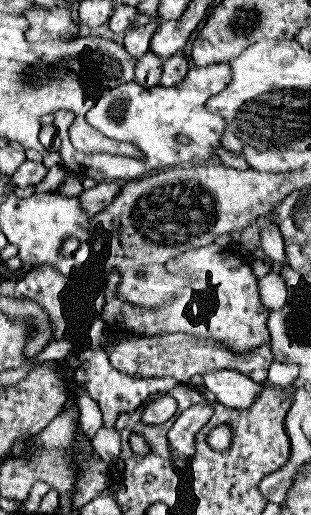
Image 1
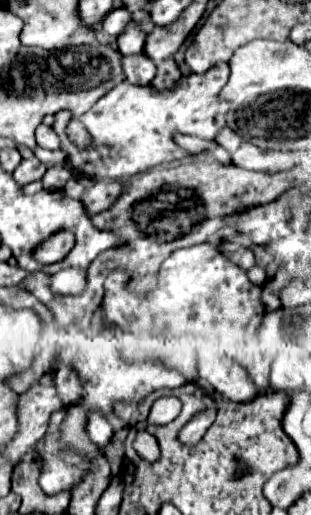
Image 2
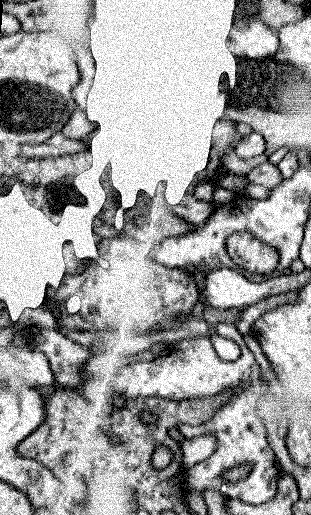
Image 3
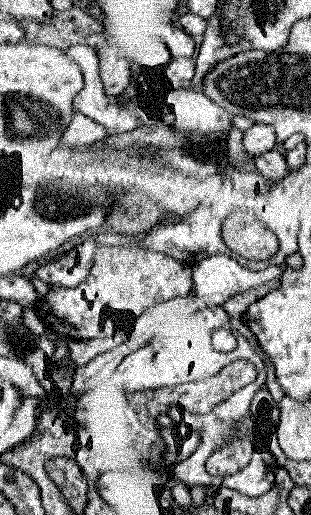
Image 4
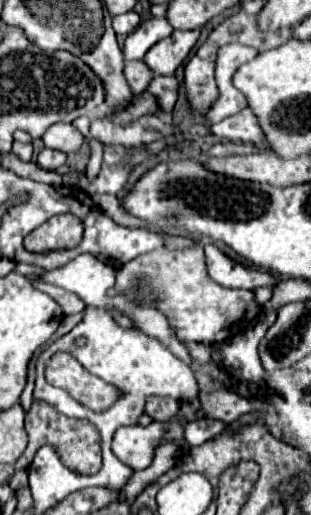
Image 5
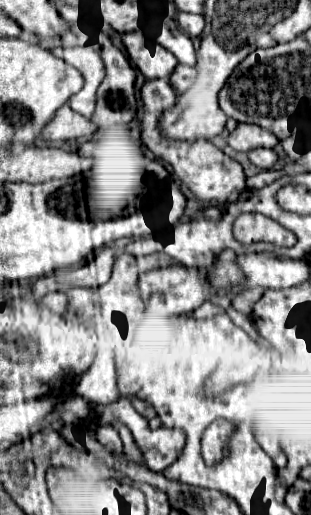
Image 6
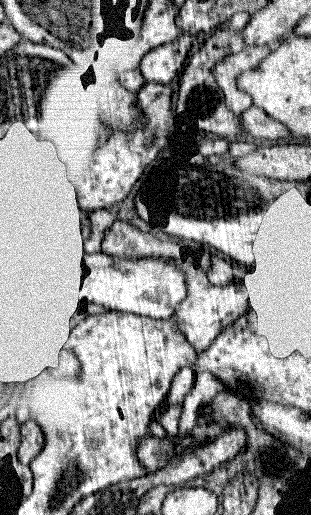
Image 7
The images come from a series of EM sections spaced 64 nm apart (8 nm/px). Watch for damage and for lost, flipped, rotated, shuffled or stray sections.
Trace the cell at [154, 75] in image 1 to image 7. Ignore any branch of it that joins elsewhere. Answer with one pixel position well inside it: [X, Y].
[132, 80]

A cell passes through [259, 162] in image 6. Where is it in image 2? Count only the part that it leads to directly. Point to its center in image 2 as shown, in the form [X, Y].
[30, 171]

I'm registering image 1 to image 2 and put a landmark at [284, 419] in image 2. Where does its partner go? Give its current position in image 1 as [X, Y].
[278, 419]

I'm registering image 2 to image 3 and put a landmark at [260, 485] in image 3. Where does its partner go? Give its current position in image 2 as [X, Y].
[53, 476]

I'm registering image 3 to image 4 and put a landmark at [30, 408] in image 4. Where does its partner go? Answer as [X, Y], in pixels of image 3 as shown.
[40, 400]

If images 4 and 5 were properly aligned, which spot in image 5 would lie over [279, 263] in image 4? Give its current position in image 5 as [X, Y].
[24, 264]

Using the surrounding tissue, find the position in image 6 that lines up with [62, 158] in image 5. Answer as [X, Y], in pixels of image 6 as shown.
[254, 158]

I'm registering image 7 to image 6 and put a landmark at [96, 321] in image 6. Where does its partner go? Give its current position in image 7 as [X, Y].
[220, 317]

